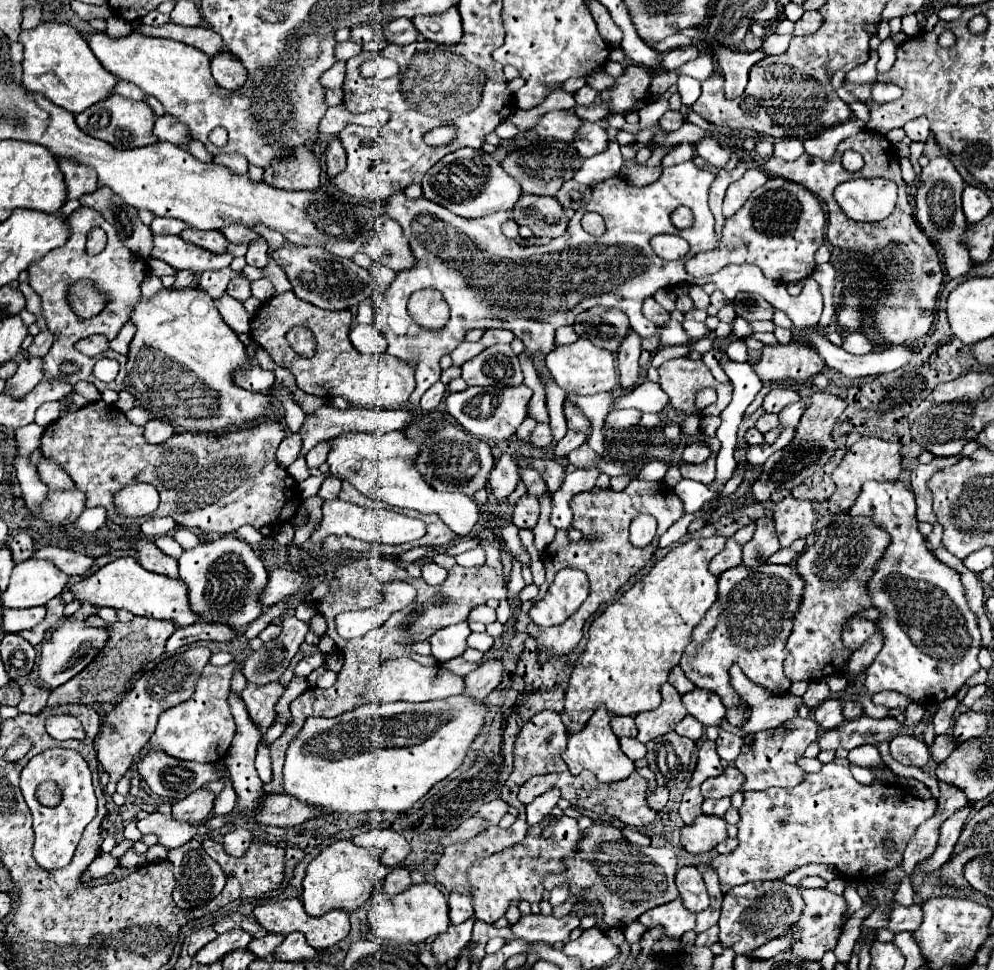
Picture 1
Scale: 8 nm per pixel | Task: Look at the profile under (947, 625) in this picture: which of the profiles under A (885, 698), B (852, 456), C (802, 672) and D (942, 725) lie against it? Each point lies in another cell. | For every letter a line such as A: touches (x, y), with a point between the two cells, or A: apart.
A: touches (895, 692)
B: touches (866, 482)
C: touches (879, 557)
D: touches (947, 698)

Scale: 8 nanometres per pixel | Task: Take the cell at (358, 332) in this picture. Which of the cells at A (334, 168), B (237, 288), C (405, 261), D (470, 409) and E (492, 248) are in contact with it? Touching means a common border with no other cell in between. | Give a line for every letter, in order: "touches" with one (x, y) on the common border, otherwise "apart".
A: apart
B: apart
C: apart
D: apart
E: touches (382, 335)

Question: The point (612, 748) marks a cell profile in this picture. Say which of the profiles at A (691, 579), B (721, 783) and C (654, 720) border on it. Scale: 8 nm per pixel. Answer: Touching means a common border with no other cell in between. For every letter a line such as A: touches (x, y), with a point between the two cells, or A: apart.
A: touches (591, 716)
B: apart
C: apart

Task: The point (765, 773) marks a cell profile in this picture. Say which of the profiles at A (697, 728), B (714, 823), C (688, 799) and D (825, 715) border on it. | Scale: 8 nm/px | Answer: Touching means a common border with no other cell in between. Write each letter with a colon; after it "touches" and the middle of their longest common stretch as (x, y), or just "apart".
A: apart
B: apart
C: apart
D: touches (815, 721)

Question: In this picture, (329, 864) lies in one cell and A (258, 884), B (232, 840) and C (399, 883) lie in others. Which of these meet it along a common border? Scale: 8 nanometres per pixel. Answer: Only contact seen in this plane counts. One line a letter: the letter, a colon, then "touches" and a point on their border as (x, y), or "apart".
A: apart
B: apart
C: touches (384, 879)

